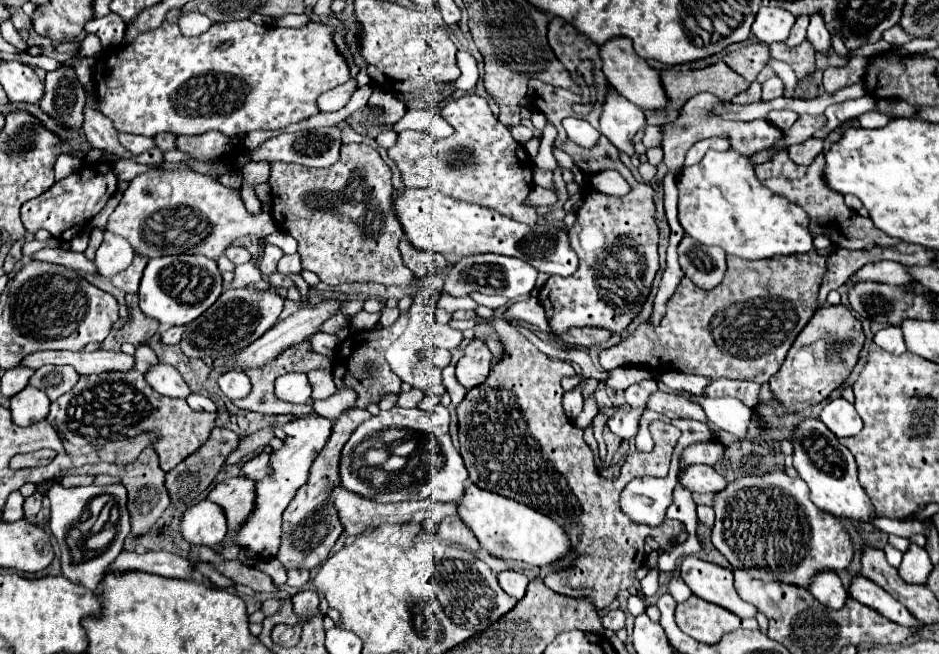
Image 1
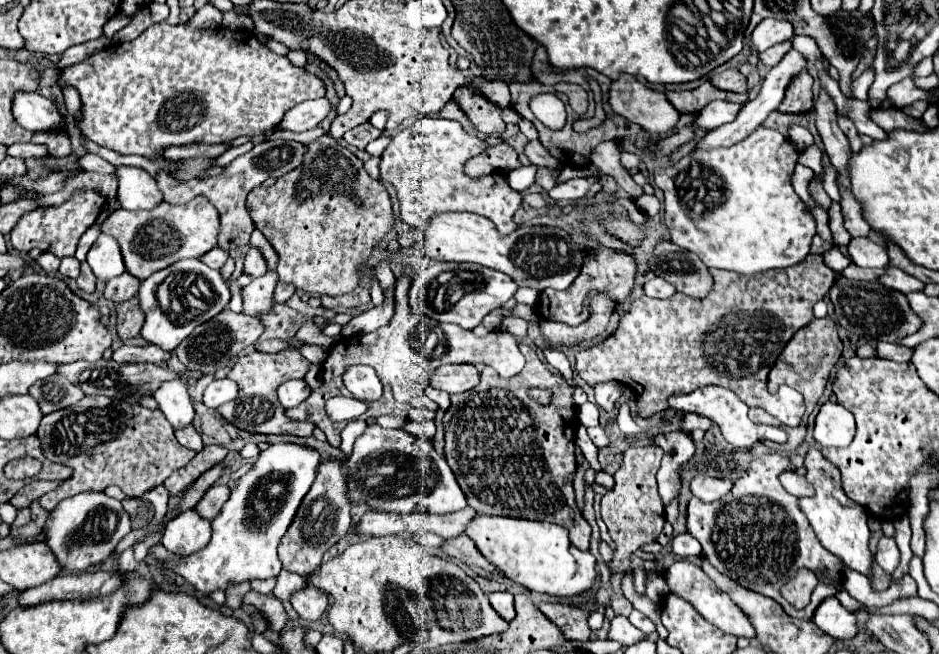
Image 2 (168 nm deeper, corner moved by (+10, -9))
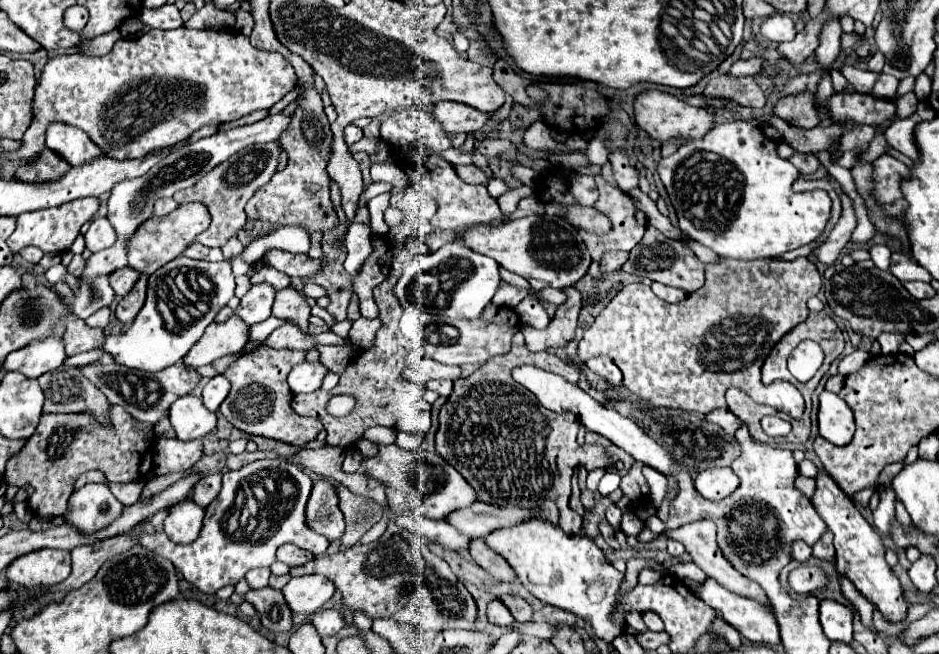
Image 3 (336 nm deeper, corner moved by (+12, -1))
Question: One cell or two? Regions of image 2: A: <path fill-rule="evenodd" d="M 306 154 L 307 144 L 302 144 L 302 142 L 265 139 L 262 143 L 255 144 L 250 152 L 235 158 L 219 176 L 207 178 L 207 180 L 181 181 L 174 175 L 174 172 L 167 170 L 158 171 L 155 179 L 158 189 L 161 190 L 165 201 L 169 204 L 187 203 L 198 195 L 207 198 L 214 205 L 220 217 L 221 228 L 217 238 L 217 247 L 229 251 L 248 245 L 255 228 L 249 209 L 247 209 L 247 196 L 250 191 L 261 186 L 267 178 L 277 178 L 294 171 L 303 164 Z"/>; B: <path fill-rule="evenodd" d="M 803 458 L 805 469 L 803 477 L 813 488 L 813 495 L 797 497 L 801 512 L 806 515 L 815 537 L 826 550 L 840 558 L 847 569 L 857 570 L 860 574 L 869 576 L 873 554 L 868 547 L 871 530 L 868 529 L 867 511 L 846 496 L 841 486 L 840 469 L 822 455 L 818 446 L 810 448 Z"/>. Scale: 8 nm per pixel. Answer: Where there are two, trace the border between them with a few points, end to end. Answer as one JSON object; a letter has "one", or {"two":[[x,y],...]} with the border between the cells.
{"A":"one","B":"one"}

